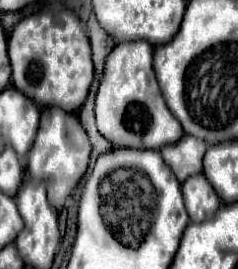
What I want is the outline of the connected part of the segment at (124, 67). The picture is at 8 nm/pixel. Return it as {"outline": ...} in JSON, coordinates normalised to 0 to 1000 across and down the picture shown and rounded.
{"outline":[[[613,149],[504,156],[471,178],[437,230],[437,275],[403,342],[403,461],[437,513],[454,513],[487,550],[681,550],[714,528],[765,513],[765,468],[714,424],[681,342],[664,335],[664,297],[639,260],[639,201],[647,171]]]}

